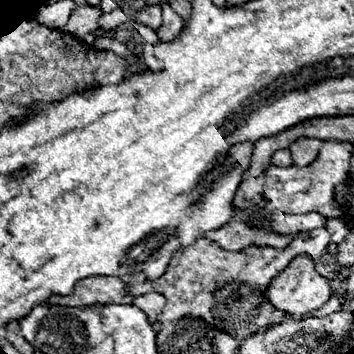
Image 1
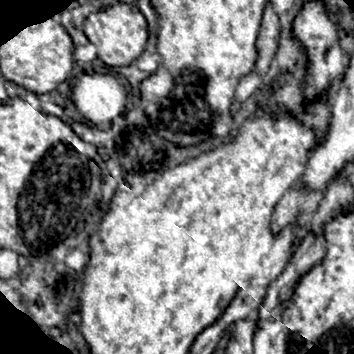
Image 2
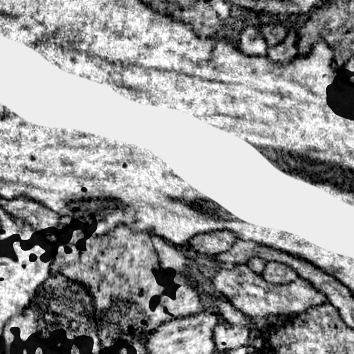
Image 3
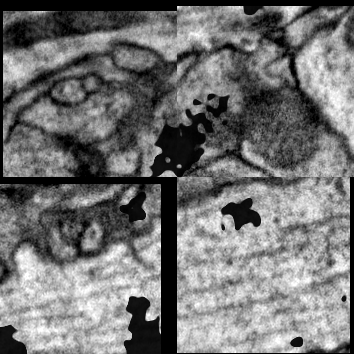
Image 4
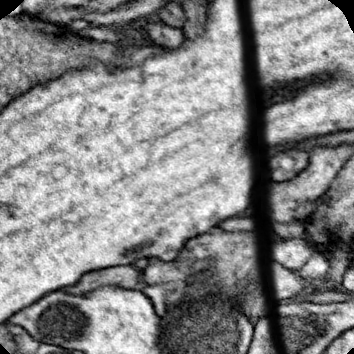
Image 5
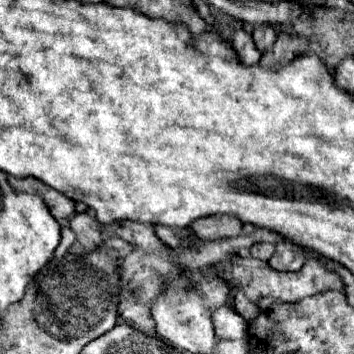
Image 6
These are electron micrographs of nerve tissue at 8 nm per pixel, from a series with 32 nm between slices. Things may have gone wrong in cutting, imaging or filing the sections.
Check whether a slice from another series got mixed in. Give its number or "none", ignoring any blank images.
2

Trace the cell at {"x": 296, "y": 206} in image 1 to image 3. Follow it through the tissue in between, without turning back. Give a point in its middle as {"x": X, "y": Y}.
{"x": 249, "y": 292}

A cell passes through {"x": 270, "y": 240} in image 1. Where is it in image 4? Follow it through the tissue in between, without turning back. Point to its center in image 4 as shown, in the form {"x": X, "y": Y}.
{"x": 176, "y": 78}

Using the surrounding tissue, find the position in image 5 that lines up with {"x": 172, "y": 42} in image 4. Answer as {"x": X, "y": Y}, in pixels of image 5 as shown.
{"x": 231, "y": 193}

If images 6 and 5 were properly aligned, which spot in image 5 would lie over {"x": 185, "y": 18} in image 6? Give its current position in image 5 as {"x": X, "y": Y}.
{"x": 87, "y": 53}

